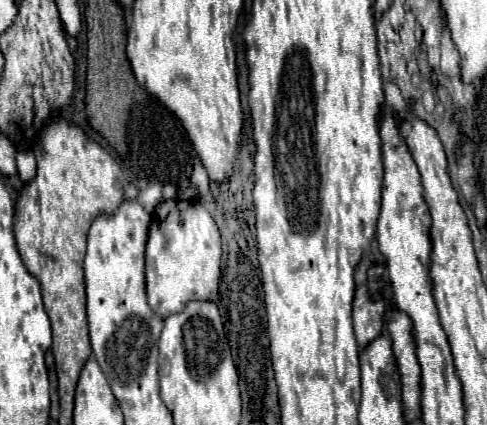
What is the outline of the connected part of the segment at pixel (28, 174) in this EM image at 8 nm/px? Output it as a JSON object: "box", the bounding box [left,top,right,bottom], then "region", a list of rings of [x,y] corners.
{"box":[17,151,35,183],"region":[[[17,151],[17,171],[23,183],[35,177],[35,157],[31,151]]]}

